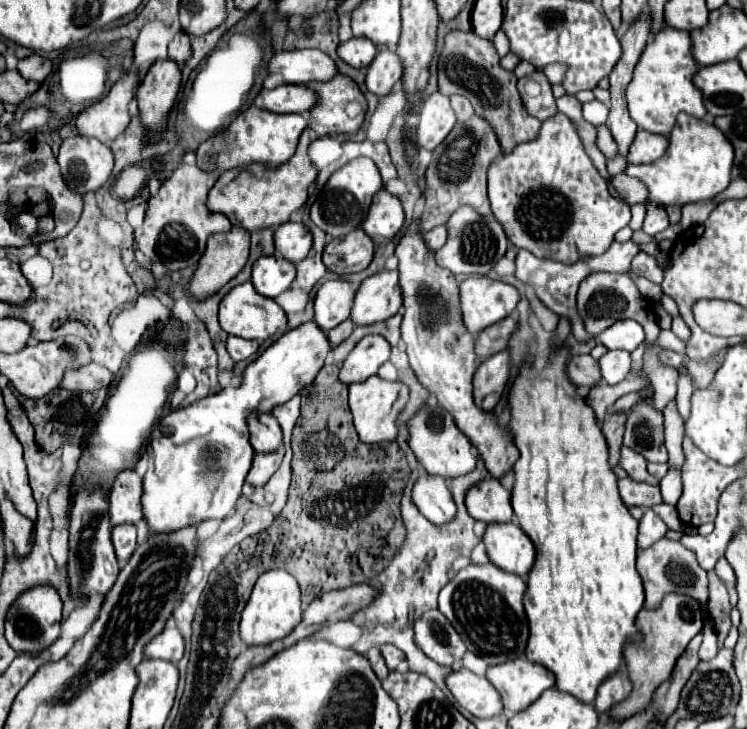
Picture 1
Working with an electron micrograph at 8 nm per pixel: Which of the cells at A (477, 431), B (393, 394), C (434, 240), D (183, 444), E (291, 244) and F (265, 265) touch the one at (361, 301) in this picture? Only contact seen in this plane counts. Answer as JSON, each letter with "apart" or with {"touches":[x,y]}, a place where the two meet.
{"A":{"touches":[400,288]},"B":"apart","C":"apart","D":{"touches":[352,304]},"E":"apart","F":"apart"}

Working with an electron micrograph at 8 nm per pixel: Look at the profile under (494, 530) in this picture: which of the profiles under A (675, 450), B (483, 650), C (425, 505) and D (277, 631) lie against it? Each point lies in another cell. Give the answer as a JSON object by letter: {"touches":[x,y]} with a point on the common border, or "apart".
{"A":"apart","B":{"touches":[506,570]},"C":"apart","D":"apart"}

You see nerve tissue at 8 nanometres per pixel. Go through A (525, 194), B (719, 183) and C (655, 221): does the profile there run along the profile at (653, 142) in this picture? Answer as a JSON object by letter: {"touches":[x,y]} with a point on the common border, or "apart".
{"A":"apart","B":{"touches":[656,160]},"C":"apart"}

